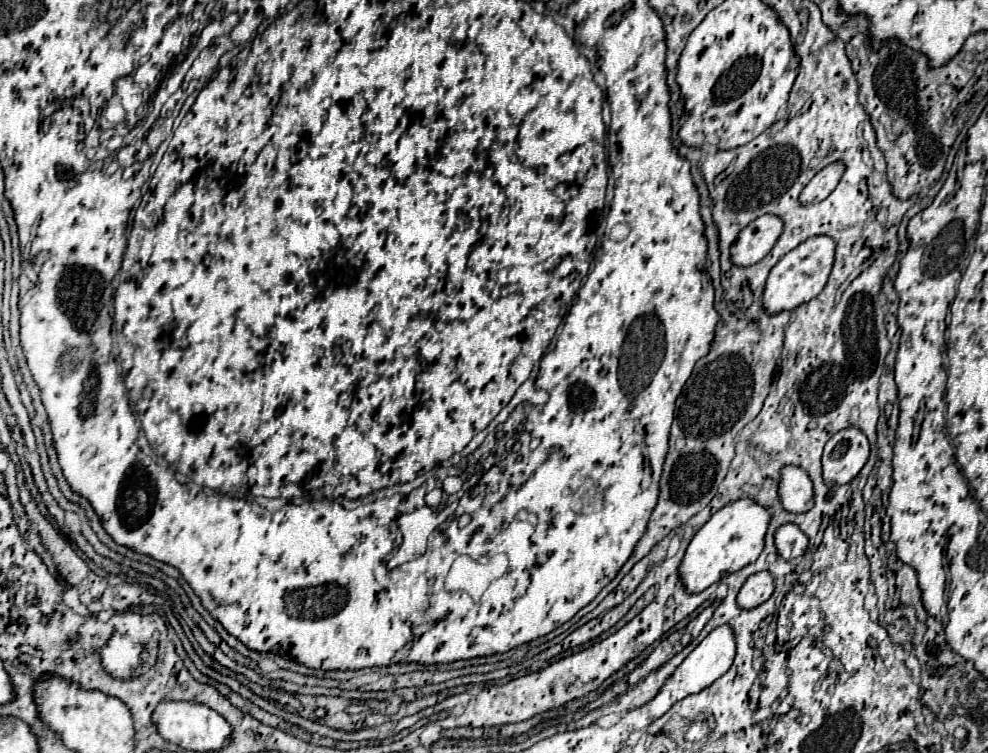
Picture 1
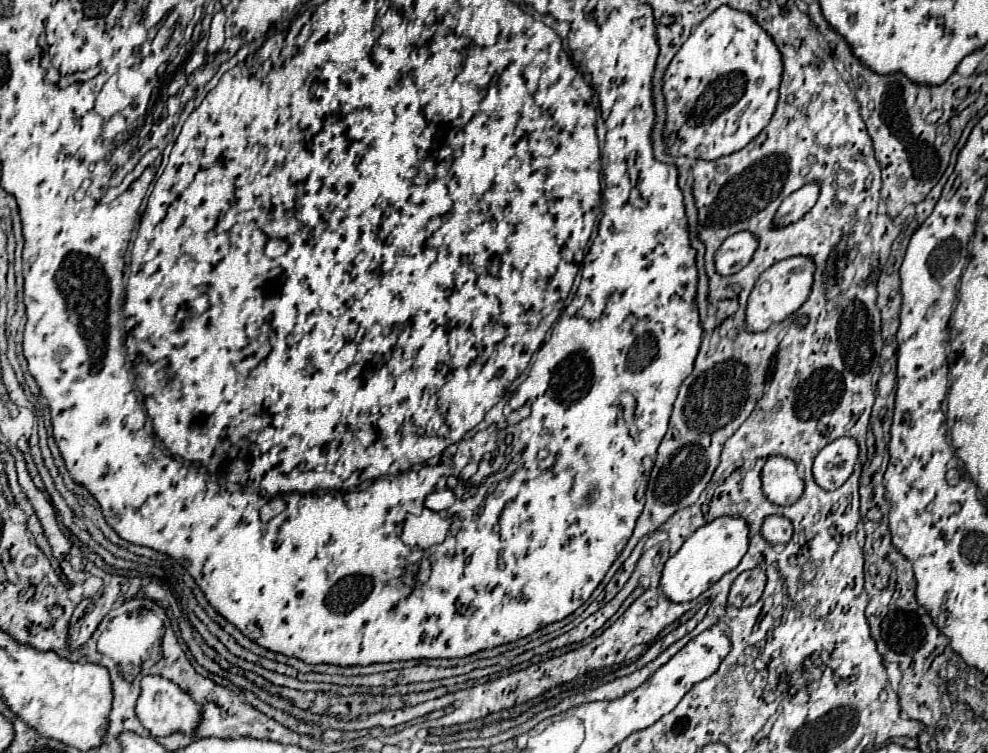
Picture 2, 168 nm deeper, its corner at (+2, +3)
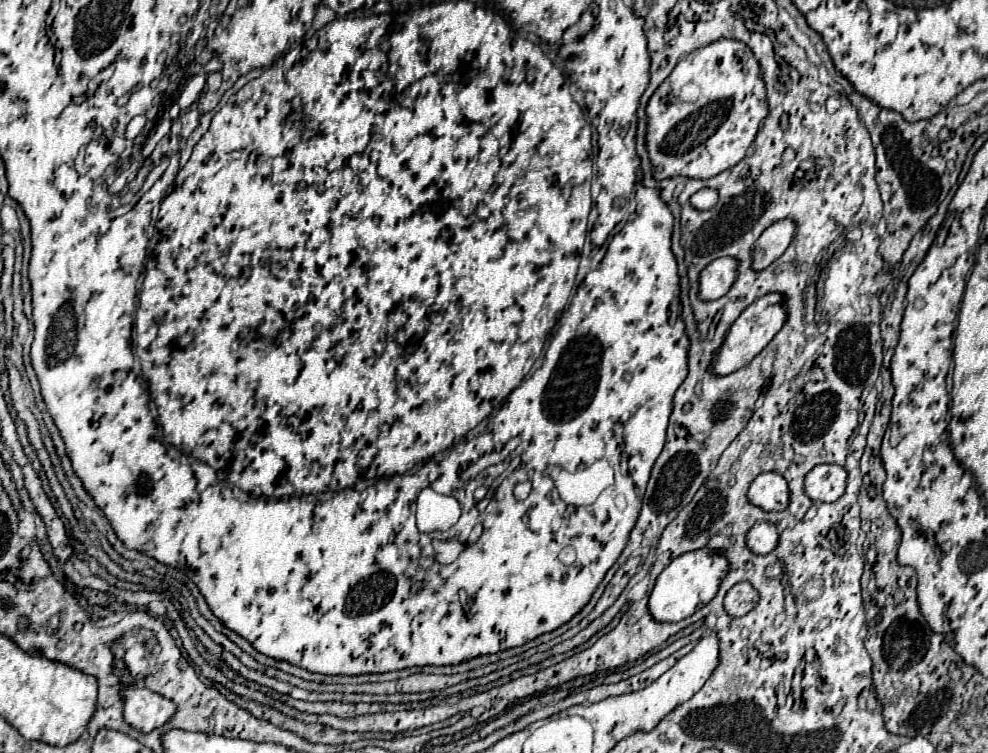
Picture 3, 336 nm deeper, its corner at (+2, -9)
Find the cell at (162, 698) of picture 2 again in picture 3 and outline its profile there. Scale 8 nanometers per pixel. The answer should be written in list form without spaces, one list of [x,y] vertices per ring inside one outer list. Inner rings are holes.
[[[126,687],[122,691],[124,703],[124,719],[128,725],[142,733],[150,733],[176,713],[176,705],[162,695],[156,695],[148,687]]]

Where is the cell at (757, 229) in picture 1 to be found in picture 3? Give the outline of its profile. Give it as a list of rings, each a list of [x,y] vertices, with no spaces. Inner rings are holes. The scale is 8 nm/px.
[[[724,257],[712,261],[702,273],[700,273],[700,299],[712,301],[720,299],[728,293],[728,287],[736,281],[736,259]]]

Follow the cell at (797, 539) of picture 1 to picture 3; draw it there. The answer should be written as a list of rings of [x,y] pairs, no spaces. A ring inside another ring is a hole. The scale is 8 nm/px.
[[[756,523],[746,535],[746,543],[750,551],[756,555],[772,553],[776,549],[778,539],[780,539],[780,533],[774,523]]]

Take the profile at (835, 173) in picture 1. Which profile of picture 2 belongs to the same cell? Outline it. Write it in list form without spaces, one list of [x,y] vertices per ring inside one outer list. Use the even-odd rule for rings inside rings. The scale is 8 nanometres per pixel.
[[[808,183],[800,191],[794,191],[778,207],[778,211],[774,215],[774,225],[786,227],[786,225],[792,225],[798,219],[802,219],[814,207],[814,203],[818,199],[818,193],[820,193],[820,189],[816,187],[816,183]]]

